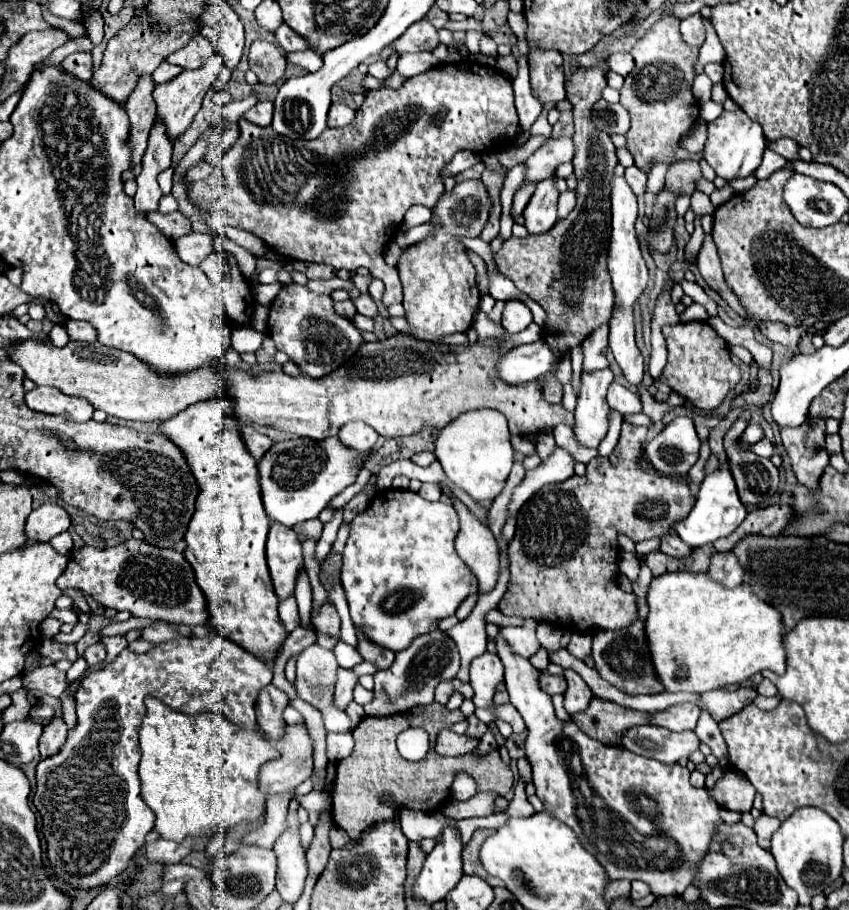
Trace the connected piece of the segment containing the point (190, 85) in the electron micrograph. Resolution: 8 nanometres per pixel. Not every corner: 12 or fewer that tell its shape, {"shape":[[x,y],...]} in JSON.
{"shape":[[215,53],[153,91],[167,133],[191,125],[223,67]]}

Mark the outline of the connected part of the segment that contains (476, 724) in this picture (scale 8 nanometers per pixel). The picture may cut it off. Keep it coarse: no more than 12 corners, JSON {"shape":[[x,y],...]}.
{"shape":[[469,715],[469,731],[471,737],[483,737],[489,729],[475,715]]}

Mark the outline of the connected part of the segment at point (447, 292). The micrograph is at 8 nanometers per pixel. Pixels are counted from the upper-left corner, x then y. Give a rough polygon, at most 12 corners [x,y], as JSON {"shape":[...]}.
{"shape":[[459,181],[441,227],[397,269],[413,339],[471,327],[481,295],[457,237],[479,237],[491,197]]}

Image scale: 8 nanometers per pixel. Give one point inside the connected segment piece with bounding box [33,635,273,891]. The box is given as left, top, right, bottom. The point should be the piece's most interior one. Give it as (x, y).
(89, 795)

